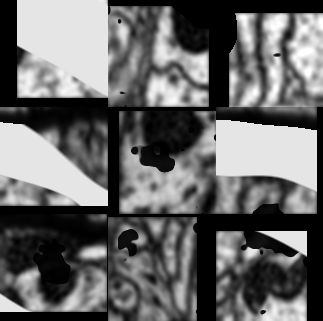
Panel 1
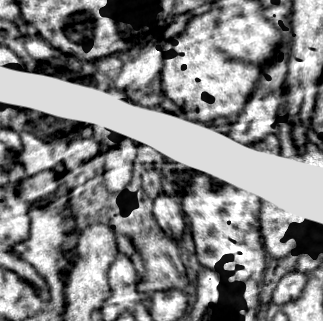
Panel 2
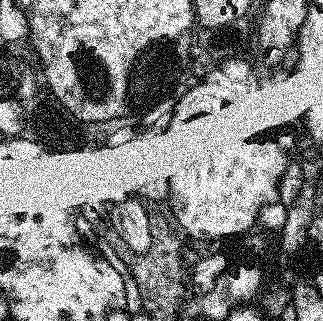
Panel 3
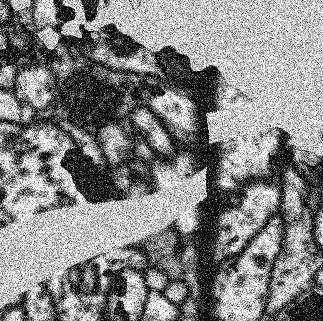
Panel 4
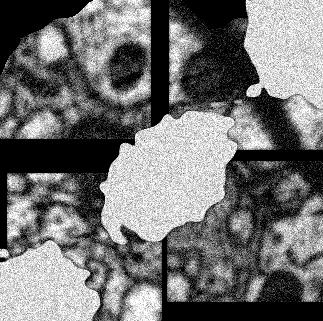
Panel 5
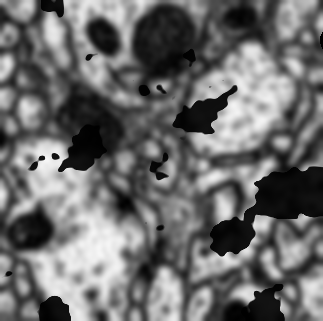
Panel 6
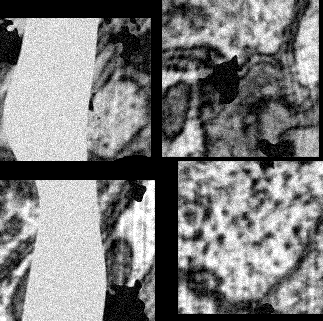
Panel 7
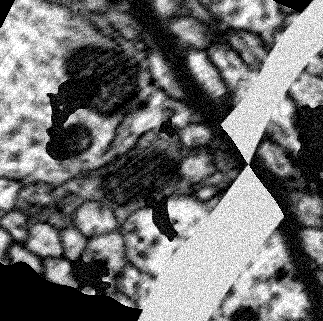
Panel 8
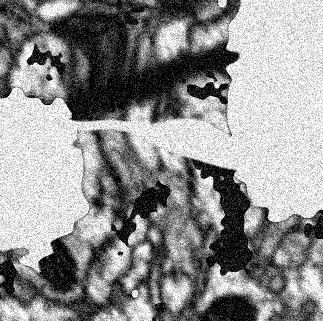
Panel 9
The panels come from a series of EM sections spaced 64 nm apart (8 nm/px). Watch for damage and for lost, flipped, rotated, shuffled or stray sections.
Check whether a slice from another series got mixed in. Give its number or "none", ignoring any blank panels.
7

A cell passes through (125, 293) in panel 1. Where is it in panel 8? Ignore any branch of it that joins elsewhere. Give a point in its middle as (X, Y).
(276, 160)

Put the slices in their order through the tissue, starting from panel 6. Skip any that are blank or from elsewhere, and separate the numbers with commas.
6, 3, 8, 4, 5, 2, 9, 1

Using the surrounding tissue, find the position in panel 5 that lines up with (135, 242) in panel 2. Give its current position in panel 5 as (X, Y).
(193, 261)

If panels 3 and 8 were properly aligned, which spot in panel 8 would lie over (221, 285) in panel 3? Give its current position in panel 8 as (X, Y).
(285, 142)

